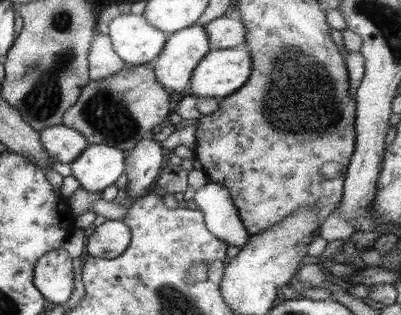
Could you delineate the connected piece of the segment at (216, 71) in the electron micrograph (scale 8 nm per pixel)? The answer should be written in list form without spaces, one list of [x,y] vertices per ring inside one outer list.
[[[245,46],[212,49],[193,70],[190,88],[197,98],[224,98],[240,90],[252,70]]]

